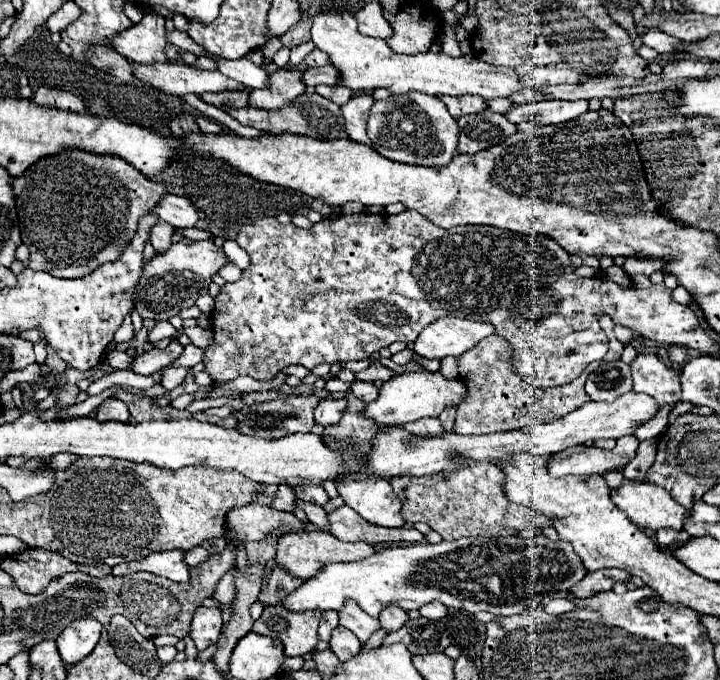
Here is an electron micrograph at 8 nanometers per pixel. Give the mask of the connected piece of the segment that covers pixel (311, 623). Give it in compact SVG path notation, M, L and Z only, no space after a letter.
M266 605L260 619L254 621L252 631L280 639L284 653L296 657L312 653L316 649L318 619L320 611L292 613L282 605Z

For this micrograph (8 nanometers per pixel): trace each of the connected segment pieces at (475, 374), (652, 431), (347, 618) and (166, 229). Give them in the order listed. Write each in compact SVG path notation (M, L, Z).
M492 335L480 341L468 353L458 357L458 365L460 379L464 379L464 383L468 383L470 387L466 401L462 401L458 407L454 431L460 435L514 431L528 425L548 423L552 419L572 413L588 401L588 395L584 391L588 371L584 371L580 377L576 377L576 381L568 385L556 389L534 389L534 385L526 383L524 379L520 379L520 375L516 375L512 367L510 343L500 335Z
M664 405L664 409L654 416L648 423L640 426L635 432L634 436L640 440L657 439L659 435L661 436L666 432L668 425L668 413L670 413L672 405Z
M348 599L344 603L344 607L338 611L340 615L340 625L354 631L354 635L360 639L360 643L366 643L368 637L380 629L380 621L376 617L370 617L368 613L364 613L352 599Z
M158 221L158 225L154 225L154 229L150 233L150 243L156 253L164 253L172 245L172 233L174 233L174 229L164 221Z

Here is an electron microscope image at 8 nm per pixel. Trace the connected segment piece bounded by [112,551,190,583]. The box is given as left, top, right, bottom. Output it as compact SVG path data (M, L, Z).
M160 551L160 553L150 553L148 557L140 561L130 561L130 563L120 563L112 567L112 575L124 577L132 575L138 571L154 573L160 577L166 577L176 583L186 583L190 579L188 575L188 565L184 563L184 553L182 551Z

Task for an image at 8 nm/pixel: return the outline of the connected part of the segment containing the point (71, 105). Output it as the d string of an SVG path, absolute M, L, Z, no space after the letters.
M38 87L32 97L38 105L44 107L56 107L64 111L84 111L84 103L80 97L62 91L62 89L52 89L52 87Z

